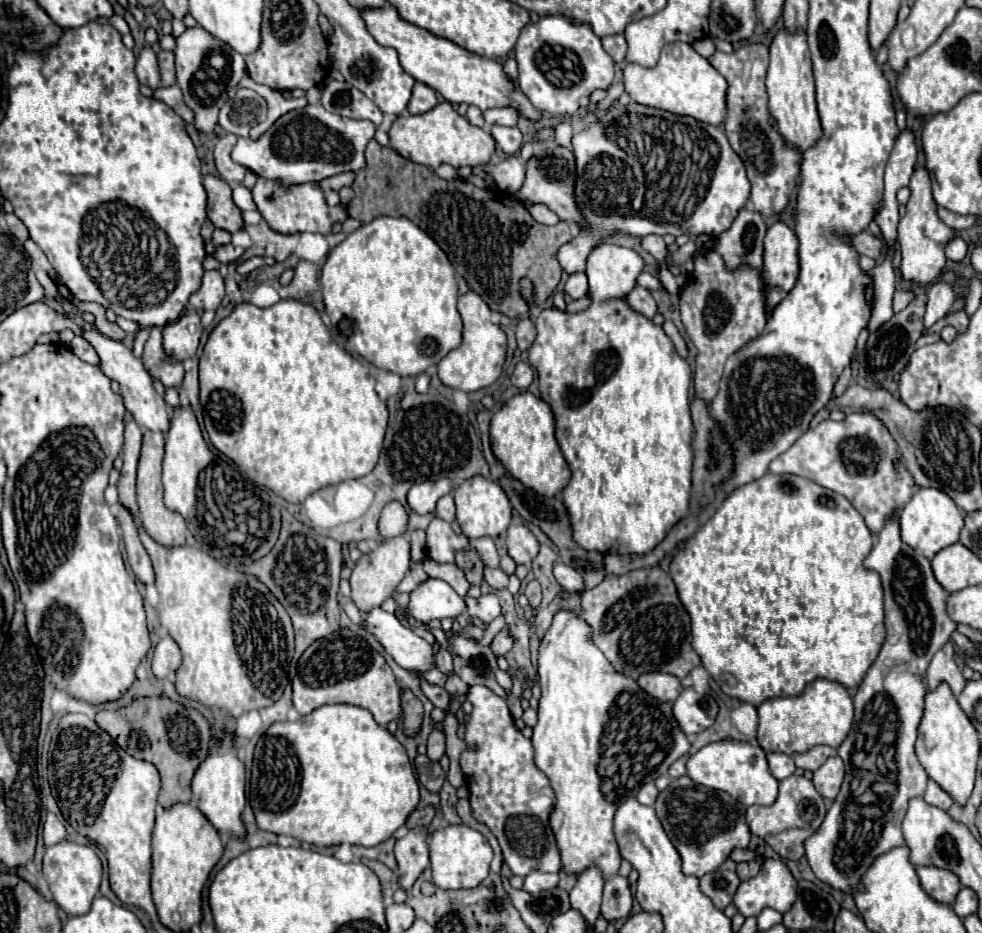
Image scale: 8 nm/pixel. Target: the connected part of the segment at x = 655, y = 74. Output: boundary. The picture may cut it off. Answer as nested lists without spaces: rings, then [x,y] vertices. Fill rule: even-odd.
[[[676,41],[668,43],[662,49],[660,61],[654,69],[640,67],[636,63],[628,63],[624,69],[624,87],[632,101],[656,109],[670,111],[674,115],[694,117],[700,123],[708,123],[720,127],[726,119],[726,79],[710,65],[708,59],[698,55],[692,45]]]

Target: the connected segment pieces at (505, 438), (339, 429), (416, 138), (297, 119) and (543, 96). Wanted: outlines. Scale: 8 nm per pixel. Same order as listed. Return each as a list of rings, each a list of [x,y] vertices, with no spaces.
[[[530,391],[518,393],[506,401],[494,413],[490,423],[490,441],[496,459],[502,461],[510,475],[546,497],[556,497],[570,481],[570,467],[556,443],[554,429],[556,419],[550,405],[540,397],[534,397]]]
[[[296,299],[278,301],[276,305],[266,307],[266,309],[260,309],[252,303],[236,305],[234,311],[214,327],[214,331],[208,337],[208,343],[204,345],[204,353],[202,353],[202,359],[200,359],[200,403],[202,403],[202,409],[204,409],[204,427],[210,435],[212,445],[220,453],[224,453],[228,459],[232,459],[238,465],[238,469],[244,469],[240,473],[246,479],[250,479],[250,481],[254,481],[262,487],[272,489],[278,497],[286,499],[288,503],[302,503],[314,491],[320,491],[320,489],[330,487],[330,485],[338,485],[346,479],[364,477],[376,467],[378,455],[382,451],[386,423],[388,423],[388,409],[386,409],[386,403],[382,403],[382,399],[386,401],[388,397],[396,395],[398,391],[400,391],[400,377],[396,373],[378,371],[378,377],[374,381],[368,365],[356,361],[352,355],[342,351],[342,347],[338,347],[332,341],[330,331],[324,325],[316,307],[302,303],[302,301],[296,301]]]
[[[448,101],[438,103],[434,109],[422,115],[398,117],[390,129],[390,143],[402,157],[426,167],[438,167],[442,163],[452,167],[478,167],[486,165],[496,151],[494,137],[488,131],[470,125]]]
[[[320,103],[306,105],[304,109],[282,115],[258,141],[240,137],[232,151],[232,159],[266,179],[282,179],[282,183],[320,183],[338,173],[356,173],[364,169],[364,149],[368,141],[374,139],[374,133],[376,125],[370,121],[342,119],[326,111]]]
[[[548,15],[538,23],[530,23],[522,29],[520,39],[516,43],[516,61],[518,61],[518,85],[520,91],[528,97],[528,101],[542,113],[550,115],[572,115],[578,111],[578,101],[588,97],[596,89],[608,89],[614,79],[614,61],[602,49],[600,39],[588,25],[574,25],[566,17]]]

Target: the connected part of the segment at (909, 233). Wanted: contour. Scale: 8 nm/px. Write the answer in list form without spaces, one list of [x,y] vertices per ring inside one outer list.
[[[926,169],[914,171],[914,175],[910,179],[910,191],[912,191],[912,195],[906,205],[906,213],[898,225],[898,241],[900,241],[900,249],[902,249],[902,261],[900,261],[898,271],[900,271],[902,281],[914,283],[918,287],[926,287],[940,277],[940,273],[946,265],[944,245],[954,237],[954,233],[936,215],[936,203],[932,199],[930,177],[928,177]]]

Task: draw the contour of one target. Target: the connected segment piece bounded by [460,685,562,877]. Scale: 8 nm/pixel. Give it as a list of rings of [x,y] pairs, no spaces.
[[[472,685],[466,699],[472,703],[472,713],[470,713],[470,721],[466,723],[464,741],[468,747],[460,755],[460,767],[462,767],[462,773],[470,789],[468,799],[470,799],[472,815],[480,823],[486,823],[492,829],[492,833],[498,837],[504,861],[508,863],[514,875],[526,877],[530,871],[558,873],[562,867],[560,855],[558,855],[558,847],[556,847],[554,835],[548,825],[548,815],[554,805],[554,791],[546,775],[542,775],[542,771],[538,771],[538,767],[534,765],[534,749],[532,749],[530,739],[526,739],[516,729],[506,701],[494,695],[488,687]]]

